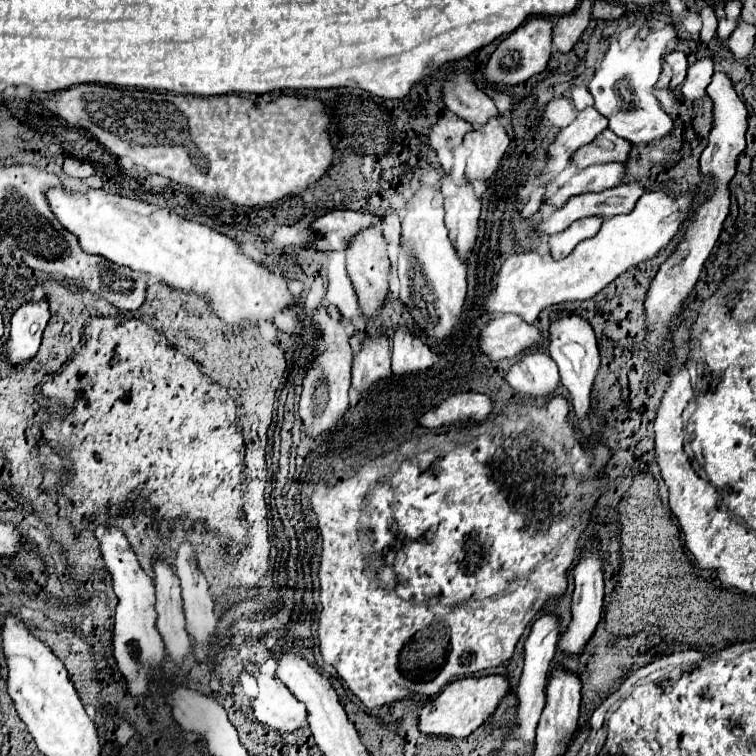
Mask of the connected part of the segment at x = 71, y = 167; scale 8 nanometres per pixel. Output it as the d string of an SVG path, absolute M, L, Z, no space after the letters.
M67 157L65 163L63 163L63 171L71 177L77 177L77 179L87 179L91 175L95 175L95 167L91 163L85 163L85 161L79 161L75 157Z

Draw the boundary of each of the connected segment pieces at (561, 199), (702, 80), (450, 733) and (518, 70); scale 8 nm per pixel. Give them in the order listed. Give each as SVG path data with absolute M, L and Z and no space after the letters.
M603 163L591 165L577 175L573 175L565 185L561 185L545 203L553 207L563 207L569 197L581 195L581 193L591 193L591 191L605 191L621 183L625 173L623 163Z
M713 57L697 59L687 71L687 77L685 77L685 83L681 87L681 93L687 99L701 99L705 95L705 87L709 85L713 73L715 73Z
M489 675L489 677L465 677L457 679L441 691L435 699L431 699L421 711L417 727L423 735L435 735L435 737L457 737L463 739L471 735L479 725L485 723L485 719L495 711L495 707L501 703L509 689L509 681L503 675Z
M537 15L527 19L499 43L499 47L495 49L485 67L485 79L491 85L517 85L541 73L547 67L551 55L551 35L553 35L553 23L547 17Z

